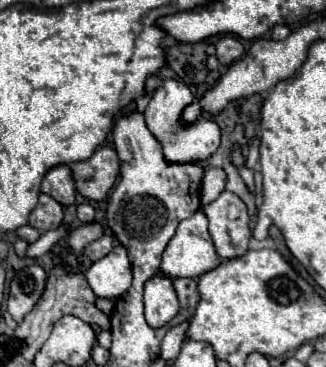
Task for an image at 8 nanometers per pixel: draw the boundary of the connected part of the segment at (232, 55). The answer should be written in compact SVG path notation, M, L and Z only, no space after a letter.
M226 36L226 38L218 40L218 44L216 44L216 56L218 56L220 64L224 64L224 66L236 62L238 58L242 58L242 54L244 54L244 46L238 38Z

